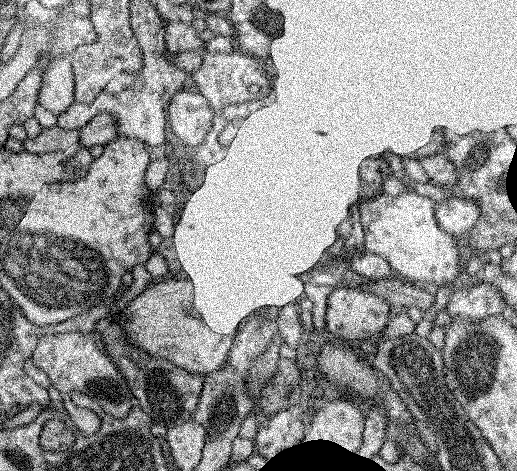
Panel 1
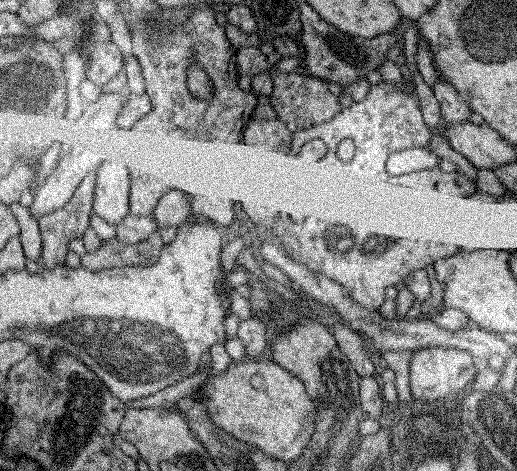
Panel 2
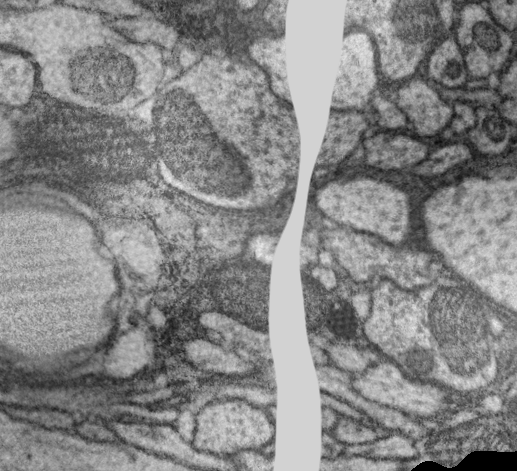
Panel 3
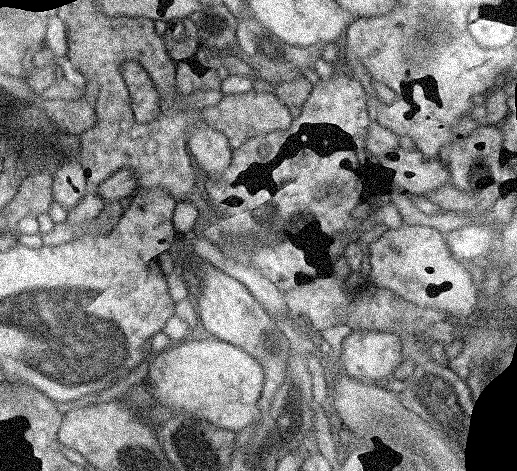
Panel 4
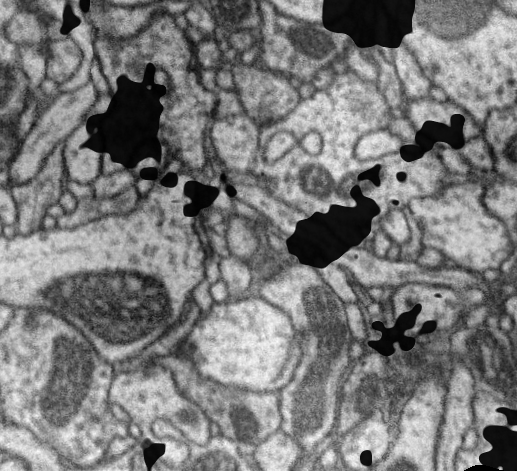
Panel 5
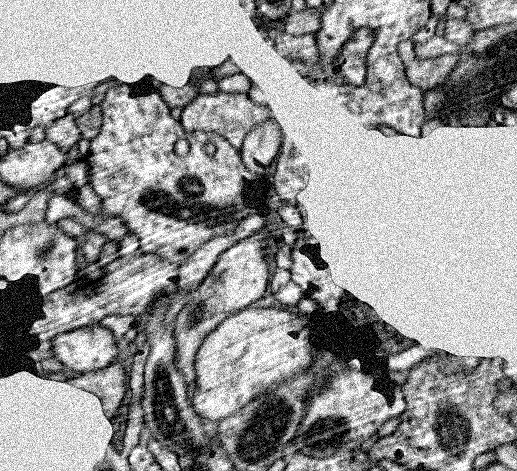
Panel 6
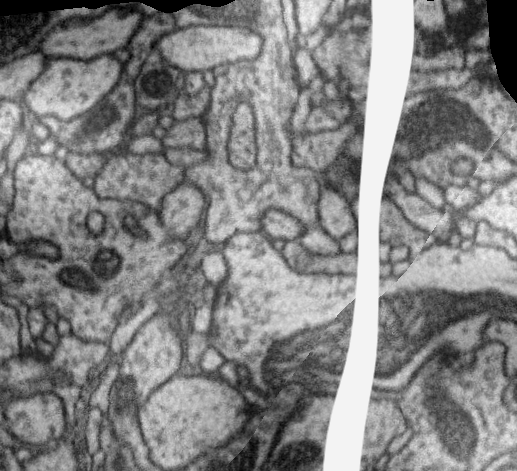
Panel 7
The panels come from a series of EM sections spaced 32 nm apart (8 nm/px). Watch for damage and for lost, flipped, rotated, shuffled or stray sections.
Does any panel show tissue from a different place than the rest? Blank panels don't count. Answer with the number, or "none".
3

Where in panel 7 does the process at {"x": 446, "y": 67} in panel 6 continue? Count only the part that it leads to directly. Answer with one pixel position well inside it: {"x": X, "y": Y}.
{"x": 318, "y": 151}

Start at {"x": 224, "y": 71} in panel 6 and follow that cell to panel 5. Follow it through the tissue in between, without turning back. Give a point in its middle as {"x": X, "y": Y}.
{"x": 241, "y": 41}

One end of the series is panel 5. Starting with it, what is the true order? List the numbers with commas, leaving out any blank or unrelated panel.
5, 2, 1, 7, 4, 6

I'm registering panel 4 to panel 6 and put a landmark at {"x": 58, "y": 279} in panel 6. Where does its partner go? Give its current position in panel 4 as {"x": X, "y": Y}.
{"x": 383, "y": 277}

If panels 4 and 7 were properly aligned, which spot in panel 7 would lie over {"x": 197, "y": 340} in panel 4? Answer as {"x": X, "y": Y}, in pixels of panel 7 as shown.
{"x": 190, "y": 376}

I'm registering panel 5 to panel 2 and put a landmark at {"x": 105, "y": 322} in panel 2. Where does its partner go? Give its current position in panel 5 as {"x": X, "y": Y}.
{"x": 87, "y": 278}

